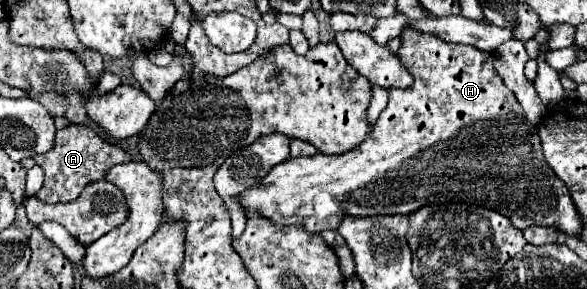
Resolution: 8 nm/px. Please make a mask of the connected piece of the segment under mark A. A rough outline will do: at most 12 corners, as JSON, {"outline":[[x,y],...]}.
{"outline":[[86,125],[36,155],[36,199],[68,203],[130,155]]}

